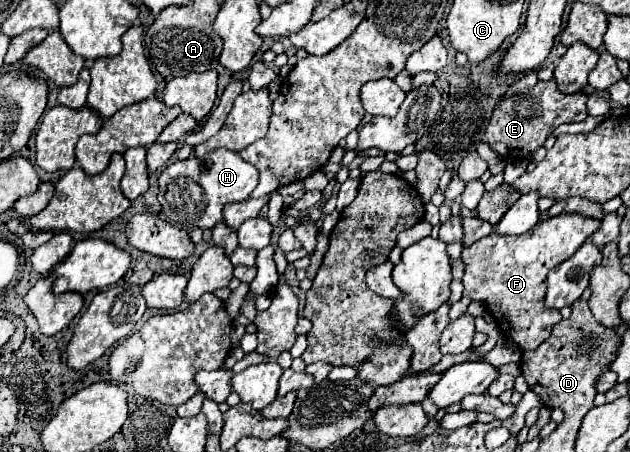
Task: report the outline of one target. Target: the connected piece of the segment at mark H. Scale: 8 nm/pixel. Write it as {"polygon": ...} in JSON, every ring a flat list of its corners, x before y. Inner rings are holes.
{"polygon":[[213,150,203,158,191,156,187,160,169,164,159,176,159,202,173,226,179,226,187,232,195,228,213,228,217,222,221,222,221,210,225,204,249,198,249,194,257,186,257,178,257,168,245,162,237,152],[193,180,197,180,197,184]]}

